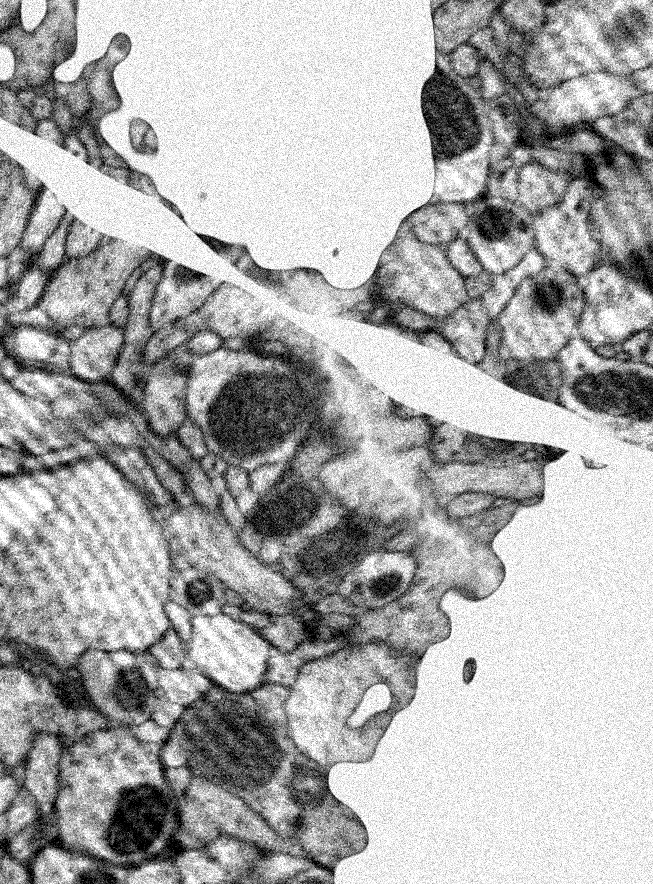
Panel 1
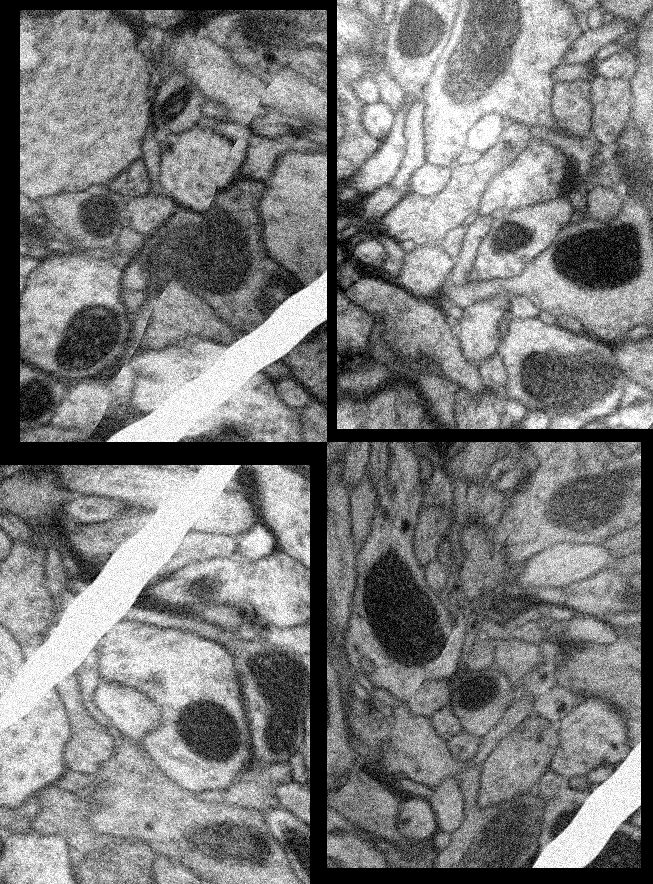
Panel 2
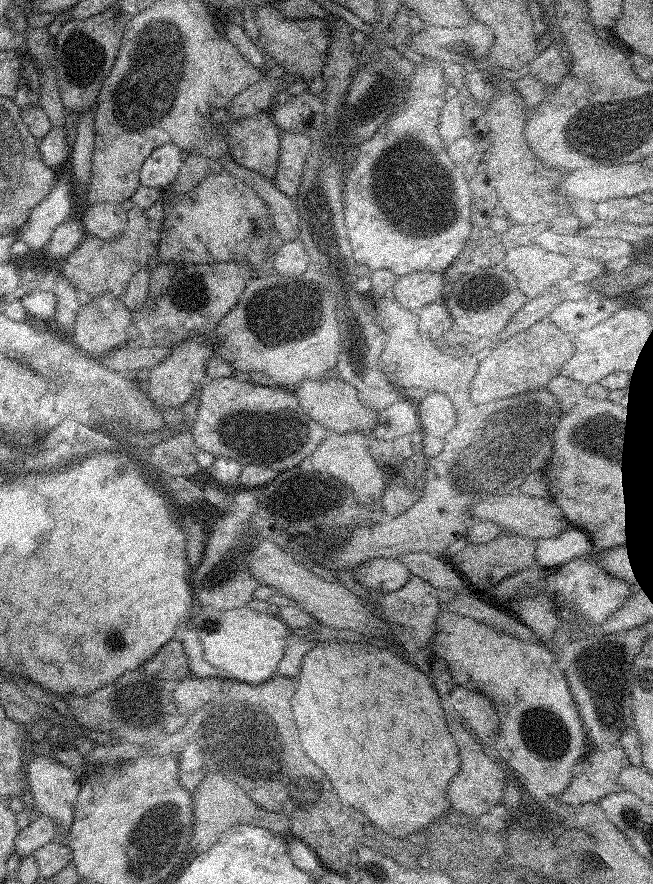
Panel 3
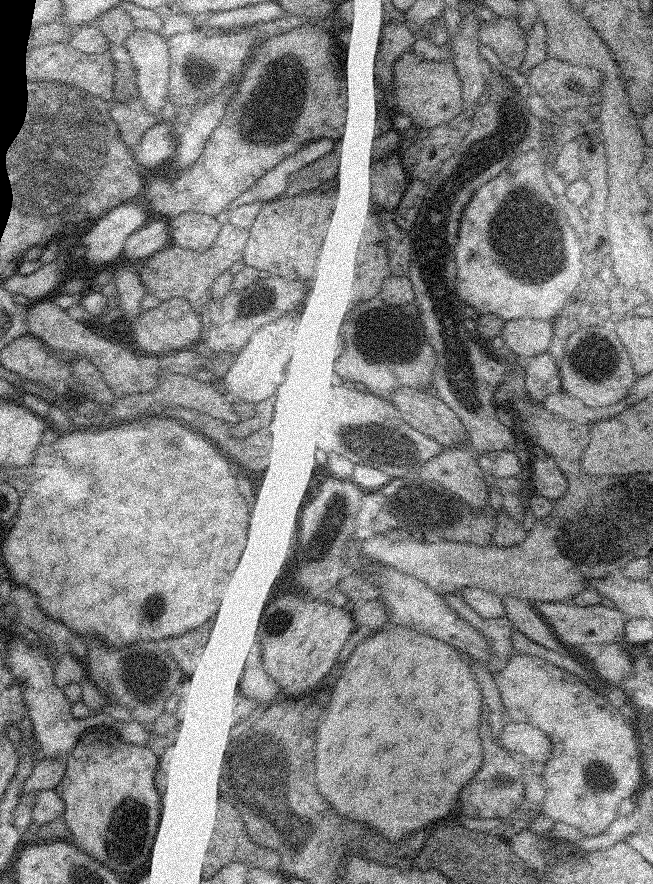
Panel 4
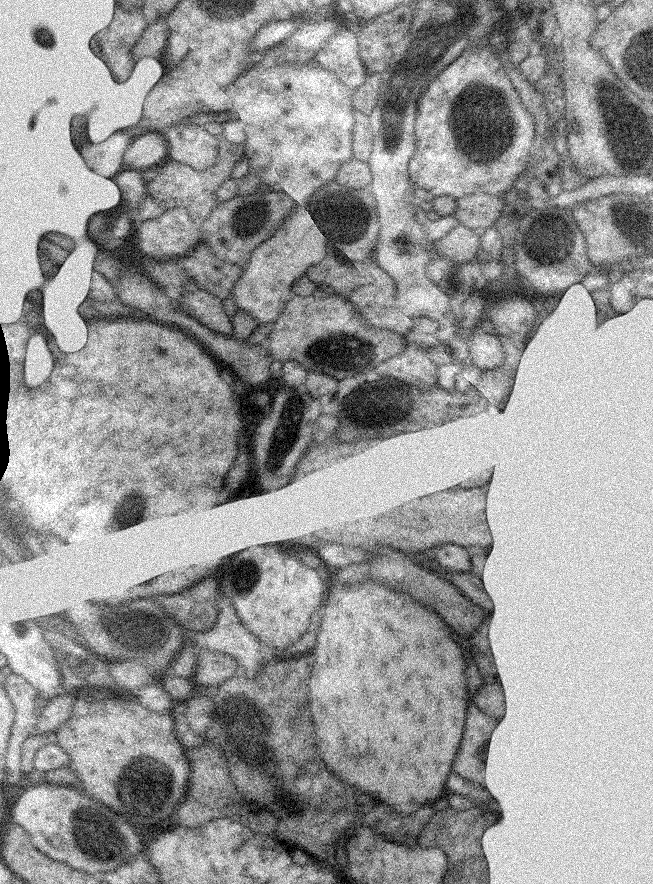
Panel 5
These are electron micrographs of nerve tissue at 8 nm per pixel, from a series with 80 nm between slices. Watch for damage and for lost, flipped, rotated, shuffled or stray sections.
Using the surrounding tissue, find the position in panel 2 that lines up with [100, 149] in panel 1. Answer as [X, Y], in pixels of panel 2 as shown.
[422, 146]

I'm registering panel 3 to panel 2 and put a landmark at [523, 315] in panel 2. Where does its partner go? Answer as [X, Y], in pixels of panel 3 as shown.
[214, 375]

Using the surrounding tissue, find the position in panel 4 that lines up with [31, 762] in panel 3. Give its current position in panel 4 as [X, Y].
[41, 709]

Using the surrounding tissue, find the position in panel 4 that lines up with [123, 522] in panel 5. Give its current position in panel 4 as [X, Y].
[154, 608]

